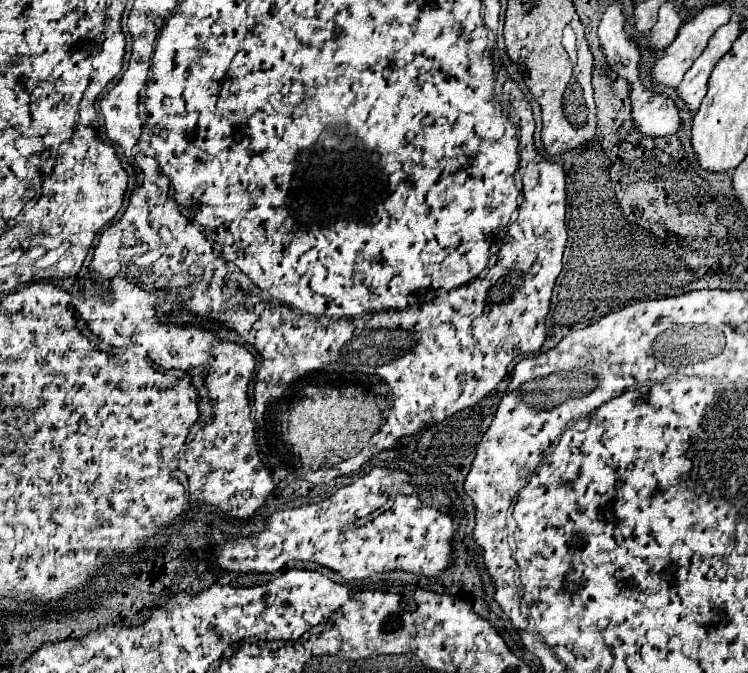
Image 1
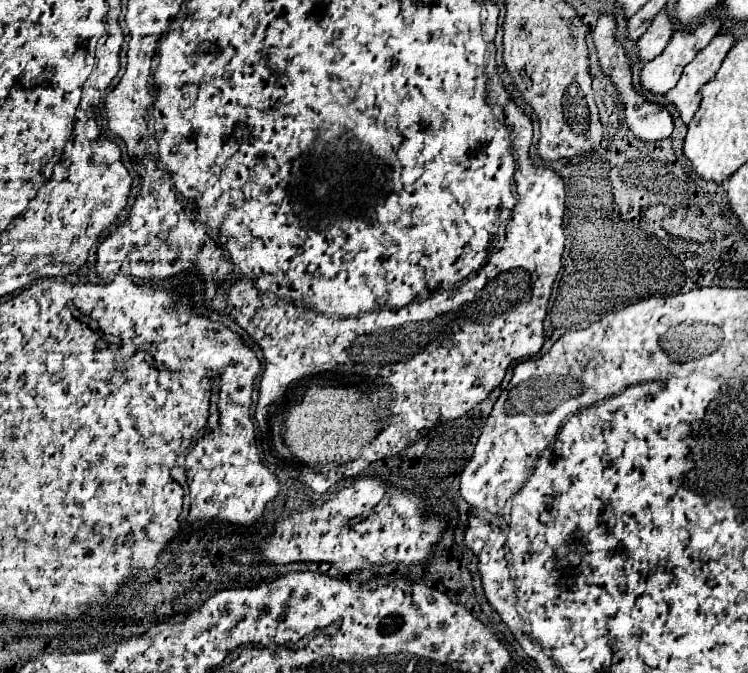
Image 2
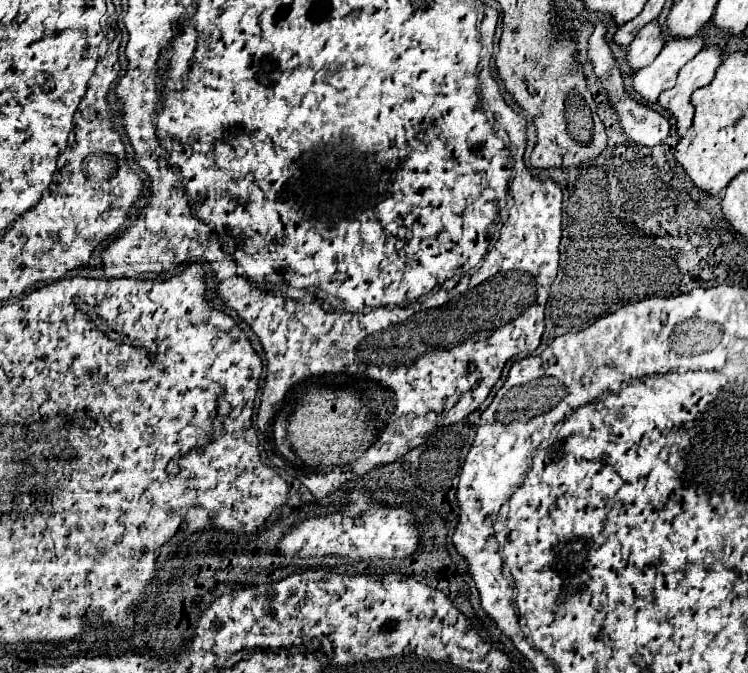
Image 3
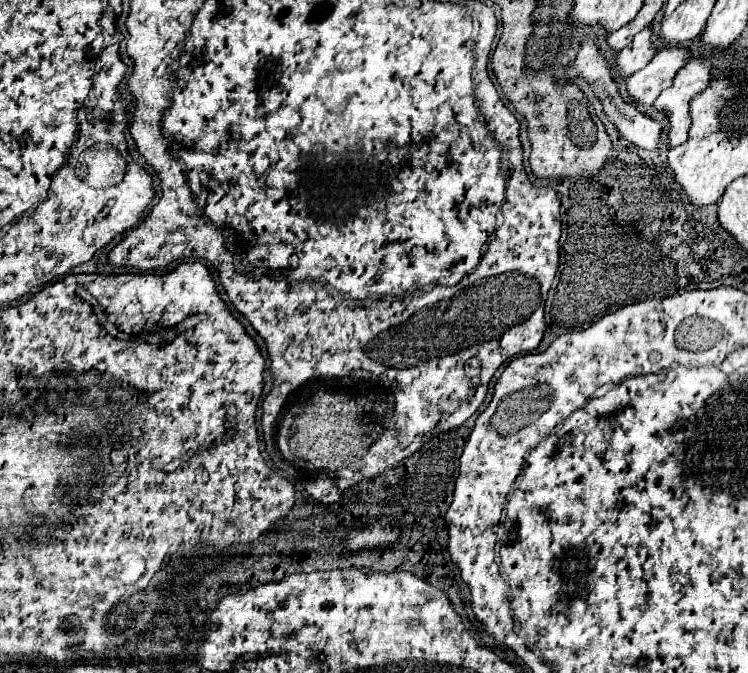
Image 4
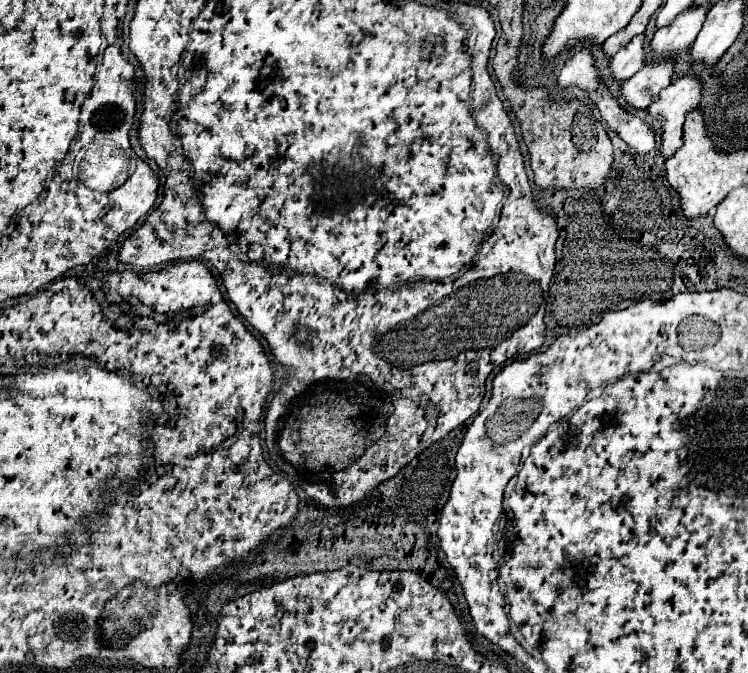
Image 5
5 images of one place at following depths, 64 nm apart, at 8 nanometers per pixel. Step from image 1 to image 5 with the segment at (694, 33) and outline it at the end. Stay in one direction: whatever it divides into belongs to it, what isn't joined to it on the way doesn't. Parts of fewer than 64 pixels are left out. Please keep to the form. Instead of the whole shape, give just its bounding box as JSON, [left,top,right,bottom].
[620,60,672,110]

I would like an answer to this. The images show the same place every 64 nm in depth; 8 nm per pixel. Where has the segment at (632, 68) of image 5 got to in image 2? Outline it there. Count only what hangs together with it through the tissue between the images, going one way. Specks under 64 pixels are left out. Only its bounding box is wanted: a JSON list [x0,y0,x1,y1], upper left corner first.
[636,12,674,62]

